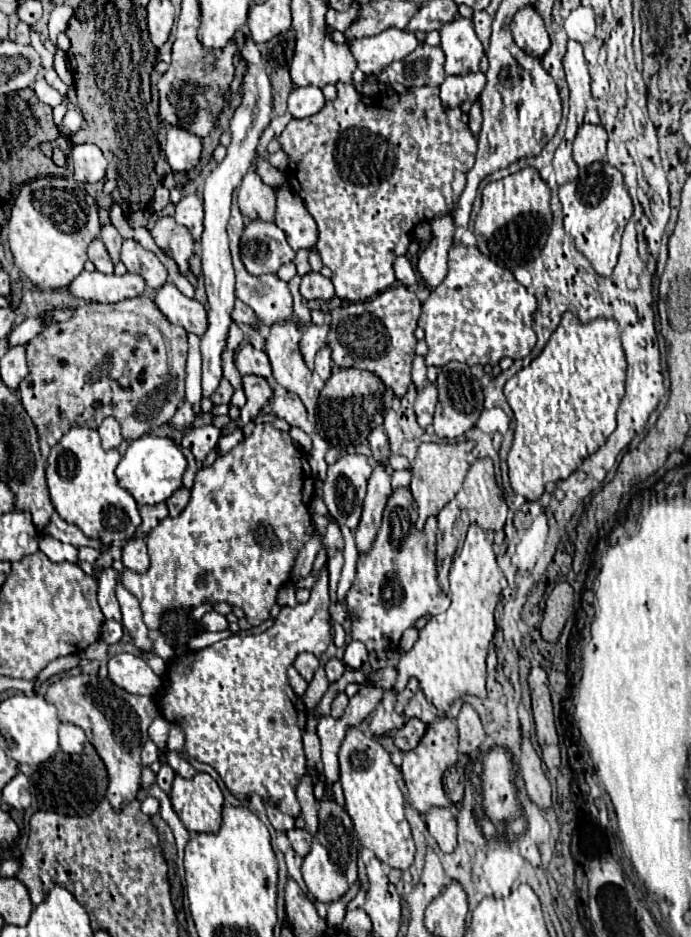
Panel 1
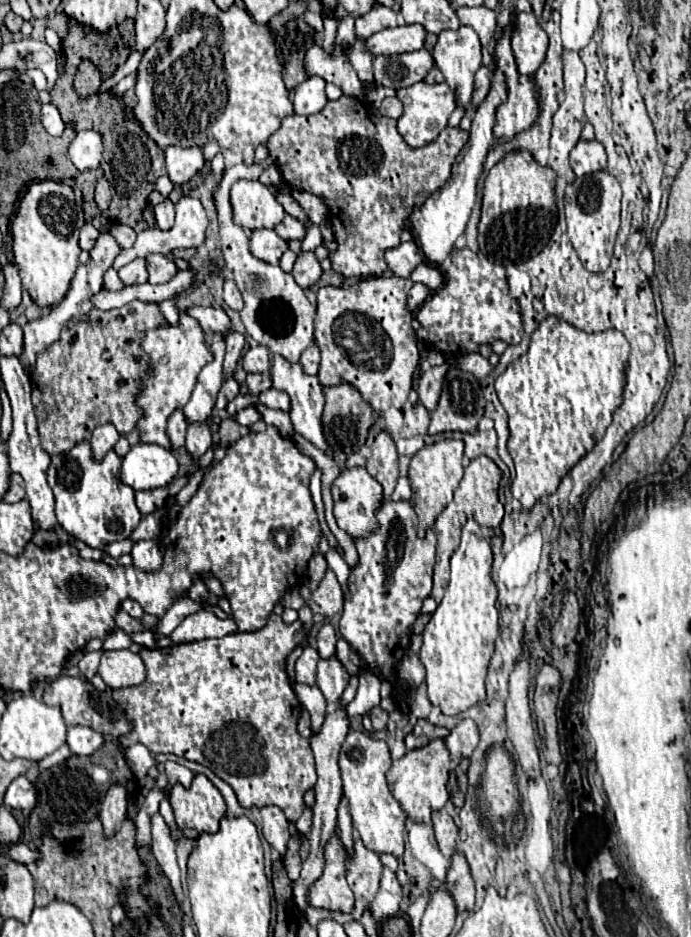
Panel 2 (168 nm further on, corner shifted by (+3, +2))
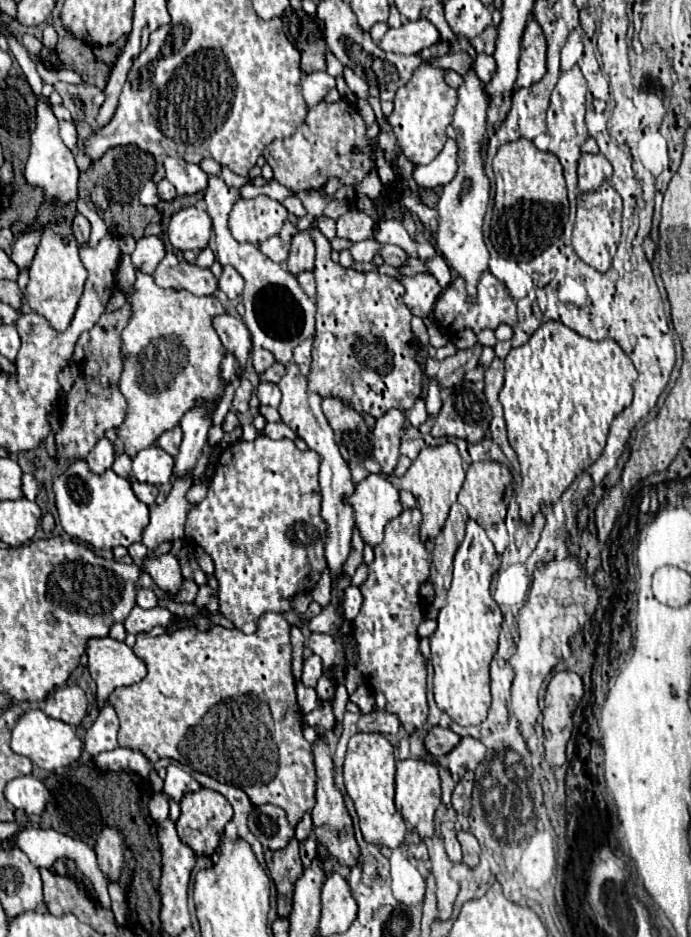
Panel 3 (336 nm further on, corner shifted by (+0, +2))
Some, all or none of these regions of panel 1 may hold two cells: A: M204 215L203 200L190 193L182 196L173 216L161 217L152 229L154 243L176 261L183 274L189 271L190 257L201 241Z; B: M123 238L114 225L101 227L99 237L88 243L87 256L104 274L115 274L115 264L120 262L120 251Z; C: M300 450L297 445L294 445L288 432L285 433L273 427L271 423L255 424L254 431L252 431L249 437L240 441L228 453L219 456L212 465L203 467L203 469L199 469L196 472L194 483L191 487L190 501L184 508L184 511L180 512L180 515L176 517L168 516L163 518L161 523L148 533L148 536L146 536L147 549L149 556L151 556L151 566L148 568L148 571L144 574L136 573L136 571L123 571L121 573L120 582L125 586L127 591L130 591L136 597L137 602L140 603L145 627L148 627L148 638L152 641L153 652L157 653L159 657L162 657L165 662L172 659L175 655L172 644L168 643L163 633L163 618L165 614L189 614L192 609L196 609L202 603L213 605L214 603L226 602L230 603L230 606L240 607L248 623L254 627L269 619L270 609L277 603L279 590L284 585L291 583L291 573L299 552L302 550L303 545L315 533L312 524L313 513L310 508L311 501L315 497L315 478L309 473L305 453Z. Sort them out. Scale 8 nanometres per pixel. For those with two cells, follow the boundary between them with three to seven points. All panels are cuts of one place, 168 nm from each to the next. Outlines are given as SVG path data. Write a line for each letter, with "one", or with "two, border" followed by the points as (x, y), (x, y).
A: two, border (173, 216), (184, 227), (196, 244)
B: two, border (99, 235), (107, 250), (108, 257), (114, 264)
C: one

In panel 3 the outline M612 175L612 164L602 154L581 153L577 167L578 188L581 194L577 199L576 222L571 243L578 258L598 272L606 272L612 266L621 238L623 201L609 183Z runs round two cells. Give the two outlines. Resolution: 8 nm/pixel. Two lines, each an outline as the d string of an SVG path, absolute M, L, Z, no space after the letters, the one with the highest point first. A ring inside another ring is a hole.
M581 153L577 179L580 192L597 191L602 183L609 180L613 175L612 164L602 154Z
M609 180L604 181L597 191L581 192L577 199L572 247L583 263L598 272L606 272L612 266L613 257L617 252L618 241L621 238L622 202L622 198L610 185Z

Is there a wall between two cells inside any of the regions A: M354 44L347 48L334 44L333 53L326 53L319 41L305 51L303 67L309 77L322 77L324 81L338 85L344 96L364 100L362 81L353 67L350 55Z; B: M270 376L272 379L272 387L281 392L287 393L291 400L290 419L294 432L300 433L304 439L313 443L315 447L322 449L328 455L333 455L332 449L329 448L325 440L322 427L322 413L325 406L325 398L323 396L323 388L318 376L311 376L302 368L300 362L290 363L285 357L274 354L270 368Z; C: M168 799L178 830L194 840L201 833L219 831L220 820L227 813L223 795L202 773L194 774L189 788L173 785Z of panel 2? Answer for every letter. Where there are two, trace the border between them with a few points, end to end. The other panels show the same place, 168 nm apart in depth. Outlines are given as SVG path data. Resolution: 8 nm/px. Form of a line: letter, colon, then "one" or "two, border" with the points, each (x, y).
A: one
B: one
C: one

